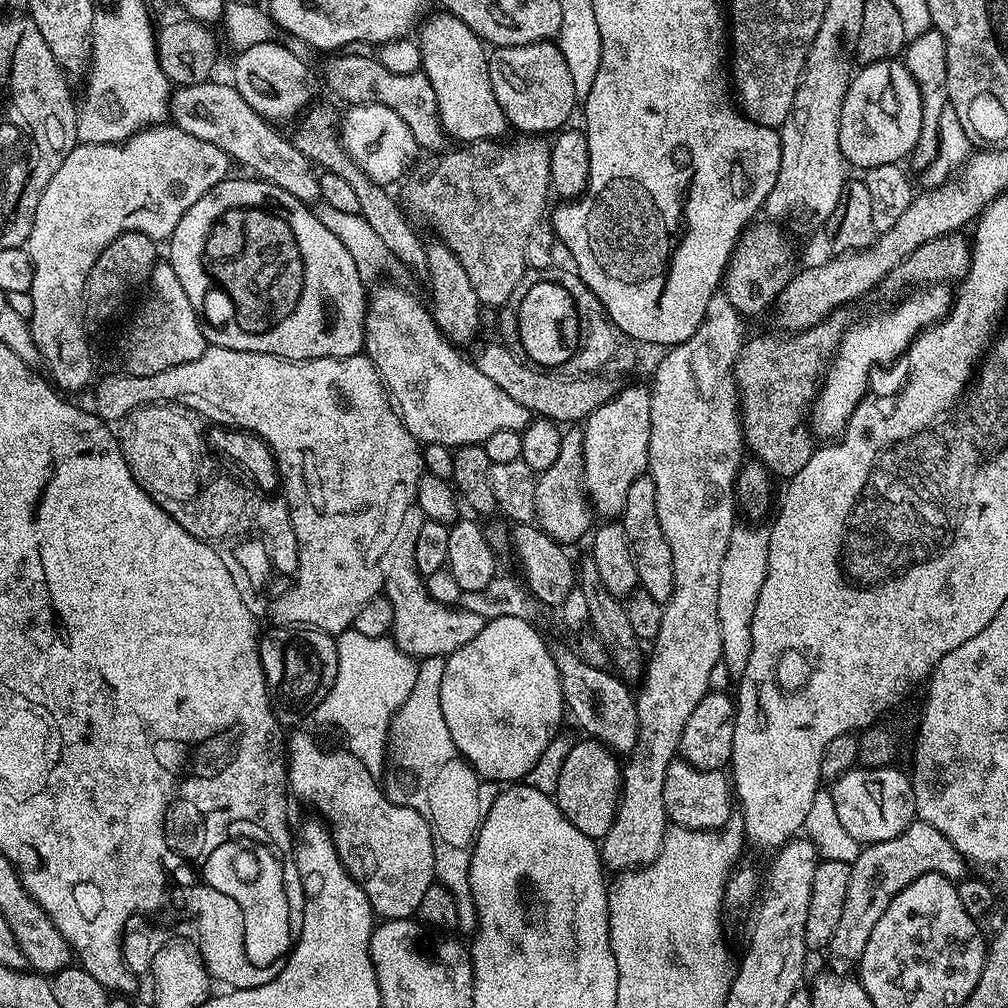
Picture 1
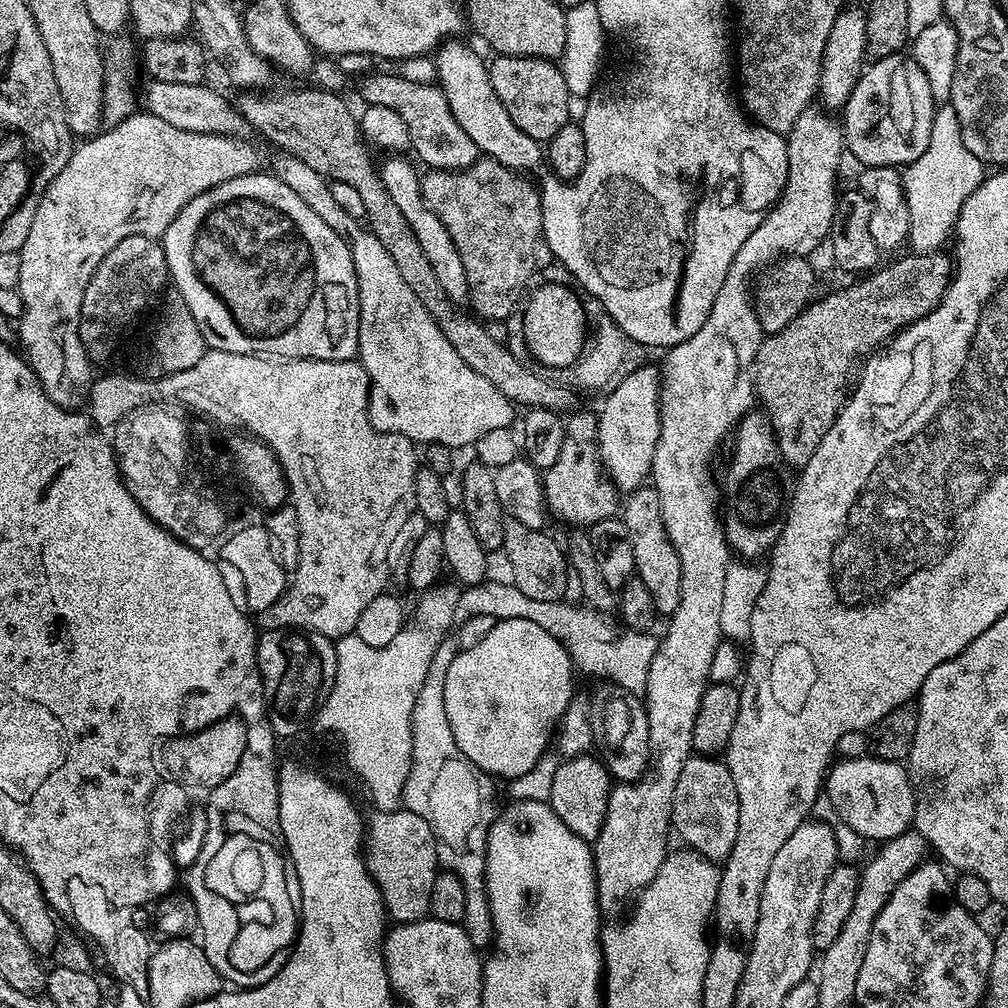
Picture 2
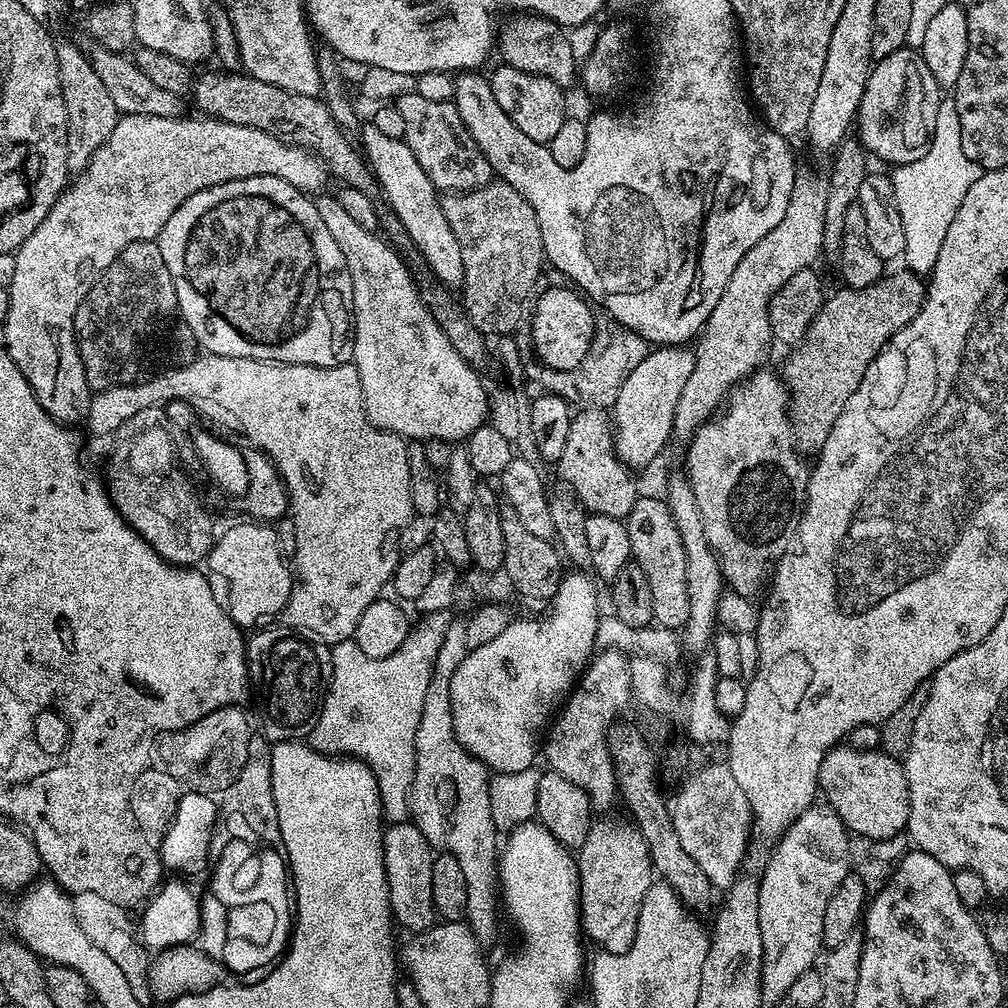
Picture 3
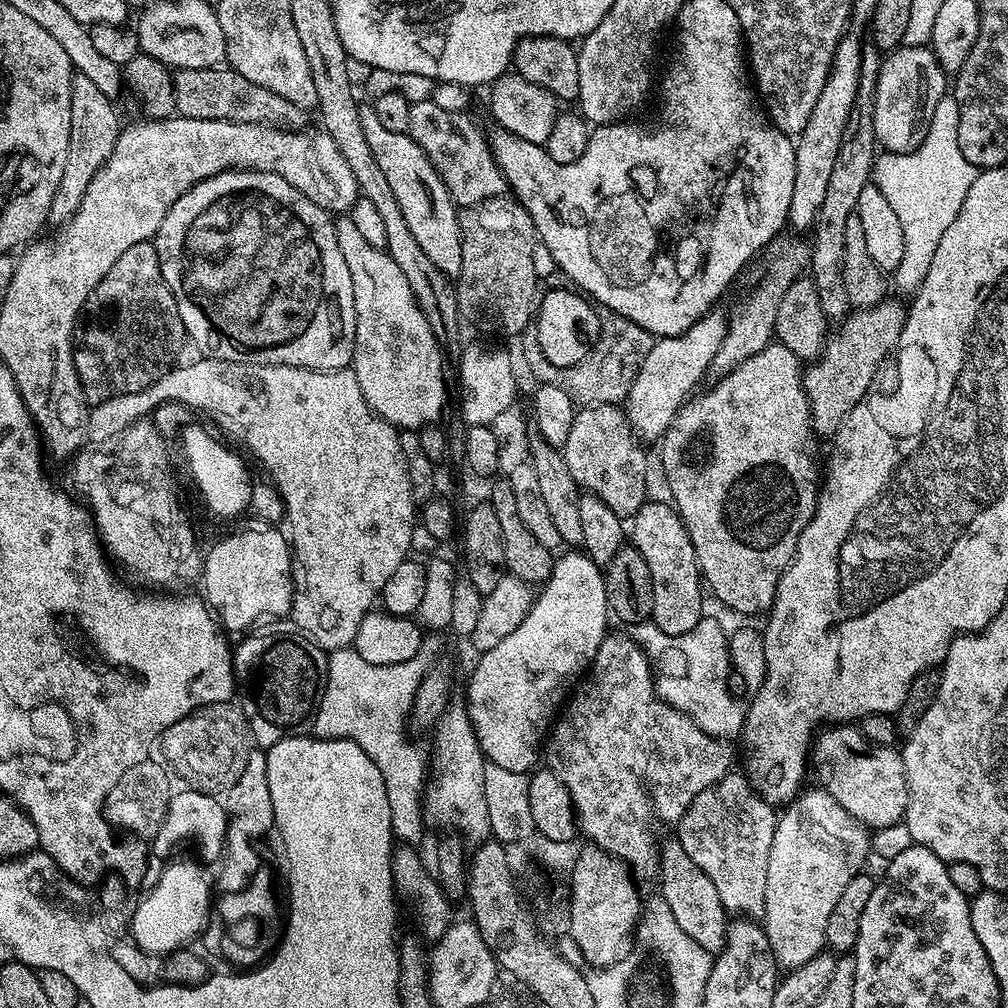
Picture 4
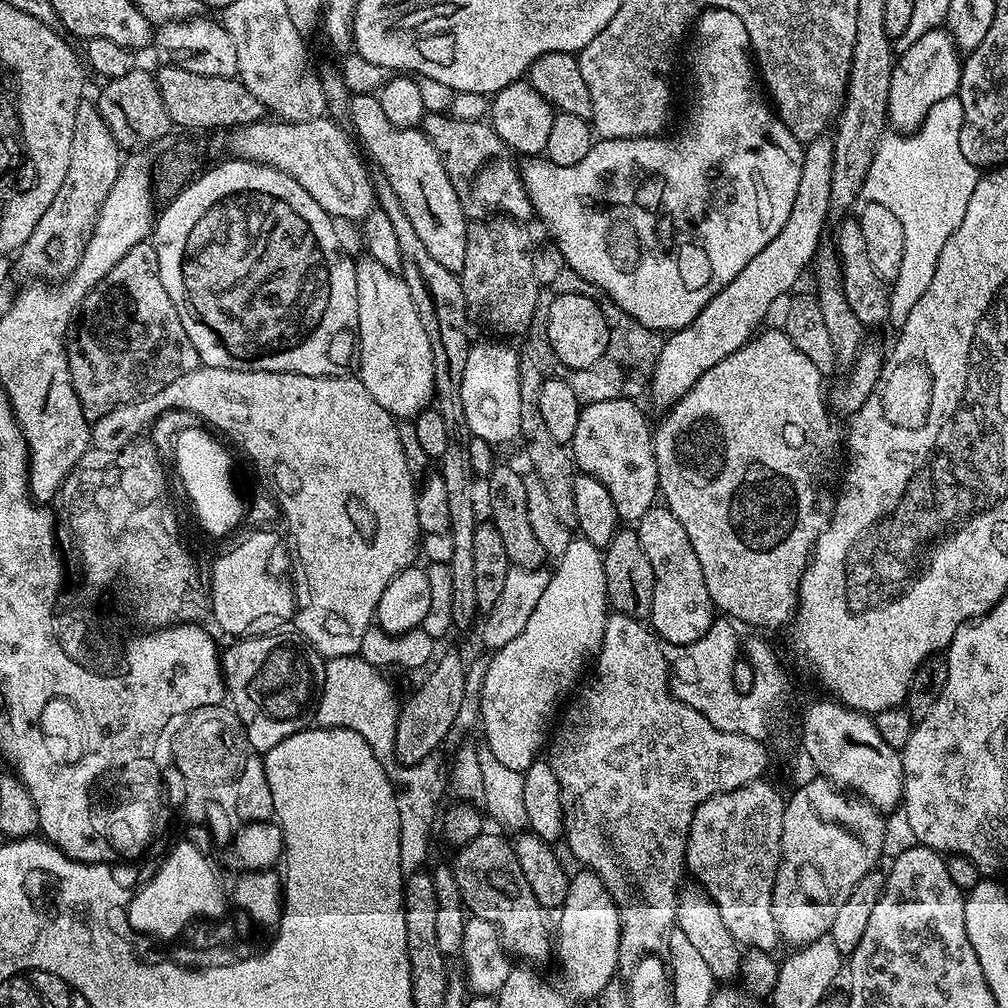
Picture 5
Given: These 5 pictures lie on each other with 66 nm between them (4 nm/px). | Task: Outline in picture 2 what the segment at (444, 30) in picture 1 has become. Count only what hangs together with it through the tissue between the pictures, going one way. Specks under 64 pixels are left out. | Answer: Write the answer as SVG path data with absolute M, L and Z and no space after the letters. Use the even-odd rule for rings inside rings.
M449 38L434 53L438 86L446 94L454 122L466 130L466 135L474 141L477 153L496 160L511 172L532 174L542 164L541 141L530 138L530 134L514 126L514 118L506 114L506 106L502 106L502 102L498 102L498 94L494 94L488 64L480 61L479 54L462 41L460 38Z

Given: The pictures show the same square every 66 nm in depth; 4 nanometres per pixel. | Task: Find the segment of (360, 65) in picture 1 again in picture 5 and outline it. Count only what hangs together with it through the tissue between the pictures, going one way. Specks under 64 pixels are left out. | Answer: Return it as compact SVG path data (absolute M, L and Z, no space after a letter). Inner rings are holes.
M428 112L422 120L422 131L438 150L446 178L458 194L465 217L472 222L483 222L499 214L517 222L533 219L532 203L526 194L517 161L511 148L498 138L491 123L484 120L453 120L443 112Z

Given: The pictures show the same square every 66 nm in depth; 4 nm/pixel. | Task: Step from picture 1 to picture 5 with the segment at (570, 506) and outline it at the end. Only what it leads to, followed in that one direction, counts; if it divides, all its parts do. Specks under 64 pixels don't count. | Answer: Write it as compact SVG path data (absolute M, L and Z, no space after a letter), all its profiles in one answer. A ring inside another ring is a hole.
M610 398L606 402L583 405L570 445L577 469L583 475L598 478L610 490L610 498L614 498L614 506L624 522L640 520L657 503L660 490L652 445L654 428L651 423L648 425L643 410L636 404L639 403L635 399Z

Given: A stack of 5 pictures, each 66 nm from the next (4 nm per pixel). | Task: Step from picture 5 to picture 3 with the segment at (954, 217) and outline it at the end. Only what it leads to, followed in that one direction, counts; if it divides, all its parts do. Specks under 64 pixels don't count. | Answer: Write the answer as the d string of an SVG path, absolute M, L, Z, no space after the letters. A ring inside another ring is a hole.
M948 120L948 124L940 124L940 132L932 132L932 141L922 158L893 167L890 175L894 186L894 202L898 206L898 214L902 214L902 230L906 230L903 263L908 263L905 265L909 272L931 273L934 262L938 262L938 250L942 250L946 230L950 230L950 222L954 222L954 214L958 214L958 206L962 206L966 190L974 186L976 179L982 175L982 169L973 160L966 158L966 150L962 150L962 126L956 128L956 124Z

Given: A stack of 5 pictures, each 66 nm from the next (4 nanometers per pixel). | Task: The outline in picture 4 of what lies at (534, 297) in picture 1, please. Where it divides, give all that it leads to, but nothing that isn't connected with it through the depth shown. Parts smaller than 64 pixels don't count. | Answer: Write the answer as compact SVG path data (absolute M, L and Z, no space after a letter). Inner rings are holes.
M556 288L545 296L543 293L539 297L538 311L534 316L542 354L546 354L549 362L559 368L574 366L585 360L592 351L592 345L600 338L600 314L593 301L579 291L568 288Z

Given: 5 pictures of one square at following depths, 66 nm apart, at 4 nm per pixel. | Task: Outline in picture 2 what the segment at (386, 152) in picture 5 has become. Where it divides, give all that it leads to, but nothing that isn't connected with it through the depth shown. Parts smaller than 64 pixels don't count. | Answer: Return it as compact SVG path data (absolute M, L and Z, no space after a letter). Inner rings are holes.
M392 154L385 159L388 160L385 164L379 165L382 183L386 185L386 190L390 190L390 198L394 198L398 210L406 214L406 222L410 222L410 230L414 230L418 242L422 242L422 250L430 262L430 267L438 277L442 290L446 290L446 298L450 298L457 306L463 305L468 299L468 279L466 266L462 266L462 254L458 254L458 246L454 246L450 238L450 230L442 226L440 216L426 206L420 189L421 173L416 172L417 165L411 159L408 161L403 160L404 158L403 155Z

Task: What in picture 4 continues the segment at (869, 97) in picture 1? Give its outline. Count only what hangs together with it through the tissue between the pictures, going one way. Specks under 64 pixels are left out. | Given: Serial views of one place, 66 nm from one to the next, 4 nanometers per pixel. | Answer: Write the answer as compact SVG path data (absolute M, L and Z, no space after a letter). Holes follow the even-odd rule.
M909 43L901 46L894 52L887 53L883 57L880 73L878 74L878 86L874 94L874 134L877 145L889 152L912 152L924 141L930 126L931 116L935 107L949 87L949 77L940 69L938 58L932 52L931 47Z

